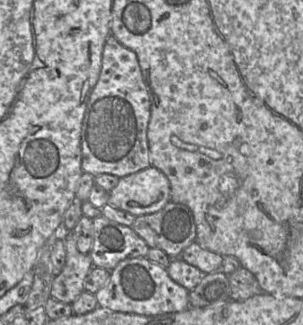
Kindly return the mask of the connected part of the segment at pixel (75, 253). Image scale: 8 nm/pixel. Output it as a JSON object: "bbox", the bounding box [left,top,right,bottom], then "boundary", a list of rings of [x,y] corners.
{"bbox":[51,231,93,303],"boundary":[[[71,231],[64,235],[66,262],[62,271],[54,277],[51,298],[63,303],[73,303],[84,291],[84,280],[93,267],[88,254],[77,250]]]}

